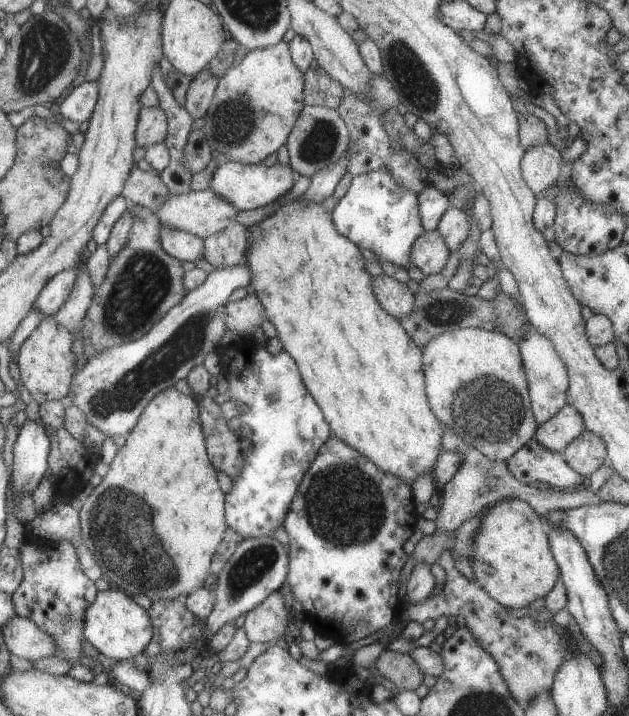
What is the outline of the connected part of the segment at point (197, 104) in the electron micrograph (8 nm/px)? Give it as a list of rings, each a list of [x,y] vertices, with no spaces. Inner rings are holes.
[[[207,69],[193,76],[184,106],[193,120],[203,118],[206,115],[214,92],[217,90],[218,80],[219,78],[207,72]]]

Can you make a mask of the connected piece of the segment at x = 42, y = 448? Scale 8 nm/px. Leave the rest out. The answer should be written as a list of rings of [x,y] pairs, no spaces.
[[[28,419],[19,431],[18,439],[12,448],[14,470],[11,482],[14,498],[19,494],[33,494],[49,470],[48,458],[51,450],[50,430],[42,423]]]

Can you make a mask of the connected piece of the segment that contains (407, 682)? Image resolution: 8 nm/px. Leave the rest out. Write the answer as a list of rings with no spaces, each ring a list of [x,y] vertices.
[[[385,649],[374,664],[382,677],[392,681],[399,691],[416,691],[423,684],[423,673],[409,654]]]

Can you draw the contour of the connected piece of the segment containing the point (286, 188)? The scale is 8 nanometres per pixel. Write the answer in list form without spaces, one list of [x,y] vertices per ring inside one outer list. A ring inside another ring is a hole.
[[[222,160],[214,172],[209,188],[230,202],[239,212],[250,211],[282,198],[293,188],[297,176],[290,166],[284,166],[284,164],[276,163],[274,166],[266,166],[266,164],[259,163],[250,165],[233,160]]]

